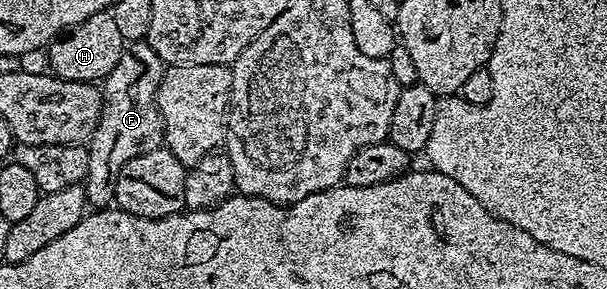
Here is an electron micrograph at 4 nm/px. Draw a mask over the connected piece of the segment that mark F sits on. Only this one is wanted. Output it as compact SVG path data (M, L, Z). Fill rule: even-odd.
M147 40L125 44L122 59L102 82L104 106L96 129L86 142L88 173L82 182L89 206L107 209L116 200L118 171L138 155L164 145L164 124L156 106L158 87L165 71L164 60L149 47Z

